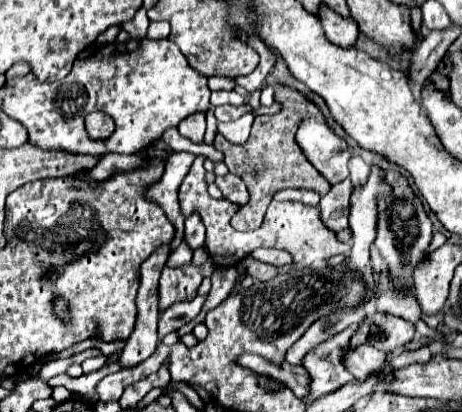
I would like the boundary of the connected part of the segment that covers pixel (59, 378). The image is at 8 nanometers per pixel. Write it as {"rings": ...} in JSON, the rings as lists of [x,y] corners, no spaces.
{"rings":[[[112,363],[100,371],[94,371],[90,375],[80,375],[80,377],[70,377],[70,375],[56,375],[47,381],[51,387],[64,386],[68,391],[72,393],[80,393],[80,395],[90,395],[96,387],[96,381],[100,381],[102,377],[106,377],[108,373],[114,373],[118,371],[120,365],[118,363]]]}

